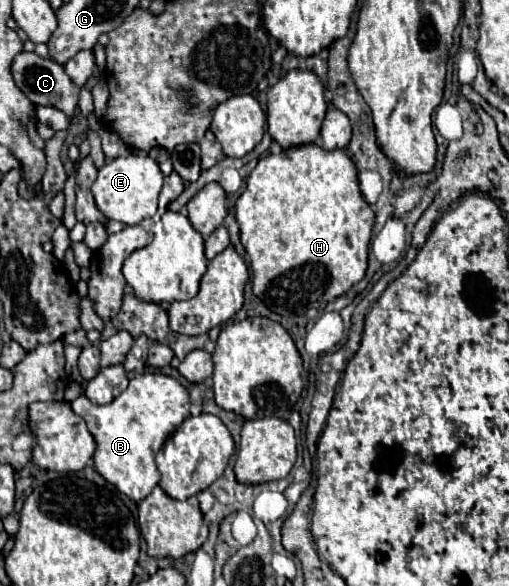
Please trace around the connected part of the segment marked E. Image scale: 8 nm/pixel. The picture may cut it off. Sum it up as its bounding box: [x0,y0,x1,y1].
[92,154,162,224]

